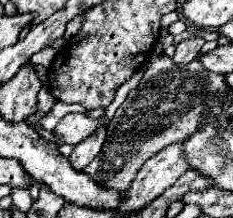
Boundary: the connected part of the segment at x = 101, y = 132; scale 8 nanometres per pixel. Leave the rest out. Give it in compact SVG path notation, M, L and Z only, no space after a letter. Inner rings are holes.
M100 126L86 140L76 144L76 148L70 156L70 162L74 162L74 168L84 168L90 160L94 160L94 156L100 152L104 140L106 140L106 126Z

